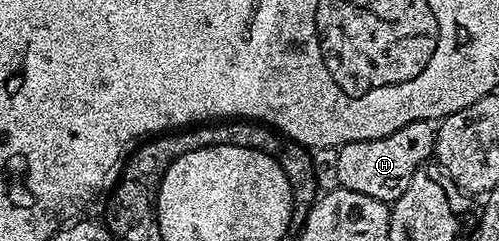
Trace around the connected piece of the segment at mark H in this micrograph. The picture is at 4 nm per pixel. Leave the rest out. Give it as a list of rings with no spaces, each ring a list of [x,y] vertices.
[[[410,122],[405,128],[397,128],[389,136],[381,136],[373,140],[357,140],[346,142],[338,147],[337,156],[338,179],[340,187],[353,192],[361,192],[361,196],[373,196],[373,200],[393,204],[409,188],[409,180],[435,152],[436,127],[431,122]]]

